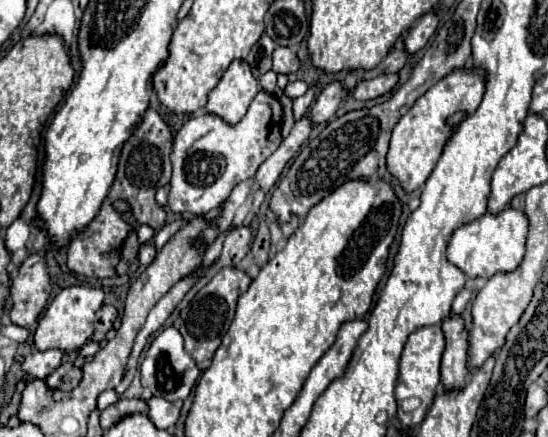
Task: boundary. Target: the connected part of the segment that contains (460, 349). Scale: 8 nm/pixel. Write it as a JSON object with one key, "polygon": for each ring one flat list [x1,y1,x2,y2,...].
{"polygon":[[448,314,440,326,446,336,446,348,442,354,442,384,446,384,446,388,458,388,458,384,466,384,470,376,468,330,460,314]]}

